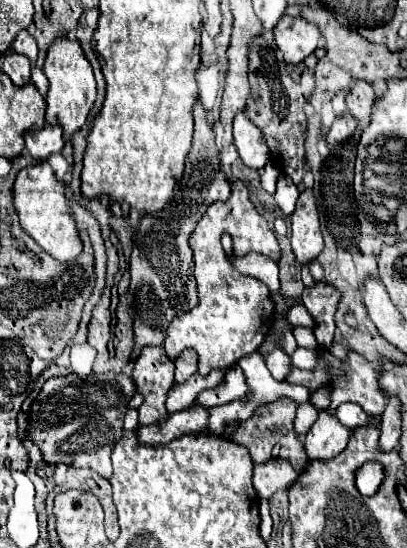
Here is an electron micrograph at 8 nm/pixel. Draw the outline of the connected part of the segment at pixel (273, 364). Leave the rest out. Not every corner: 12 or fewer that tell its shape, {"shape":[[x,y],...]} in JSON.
{"shape":[[281,349],[265,353],[265,363],[277,381],[283,381],[291,367]]}

